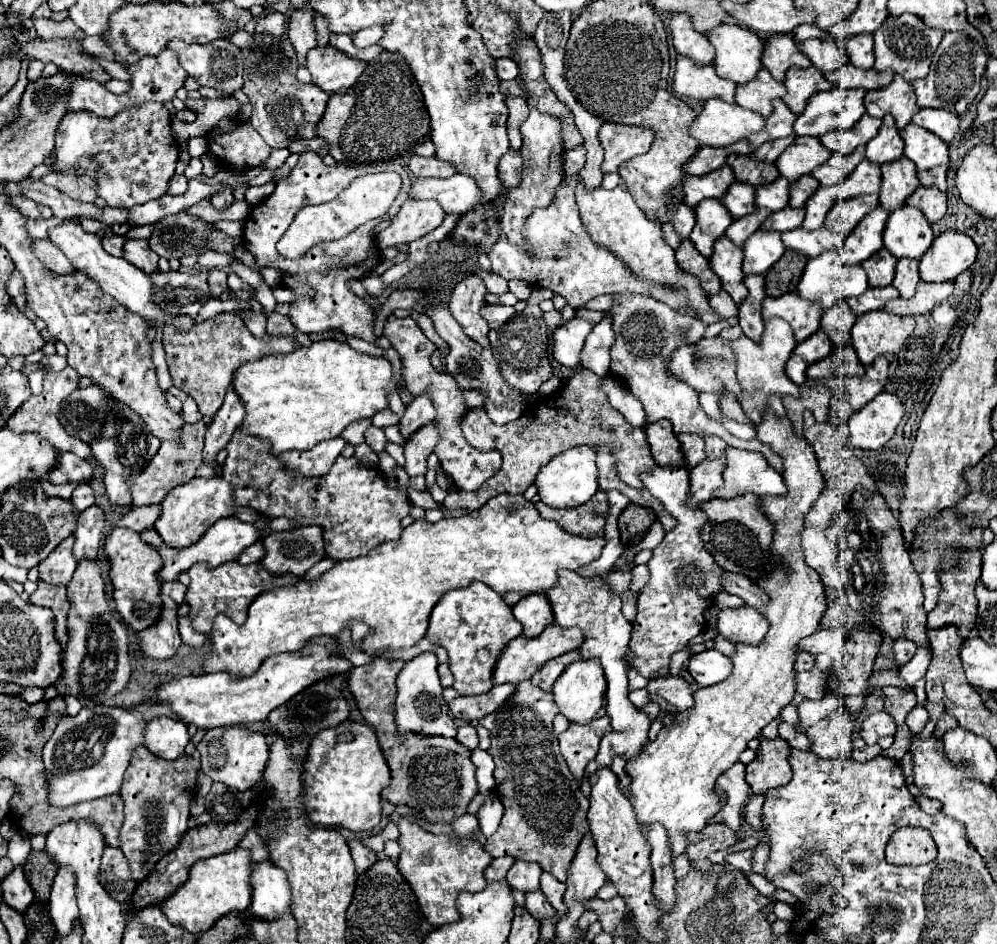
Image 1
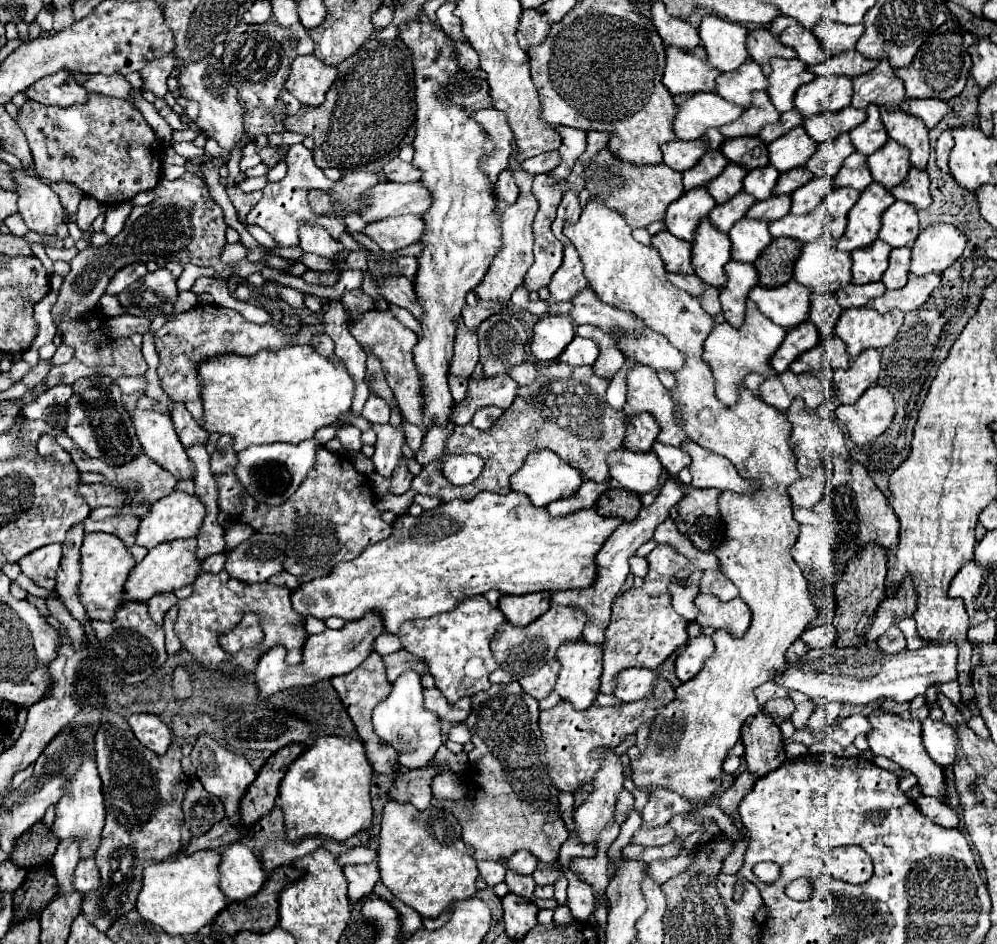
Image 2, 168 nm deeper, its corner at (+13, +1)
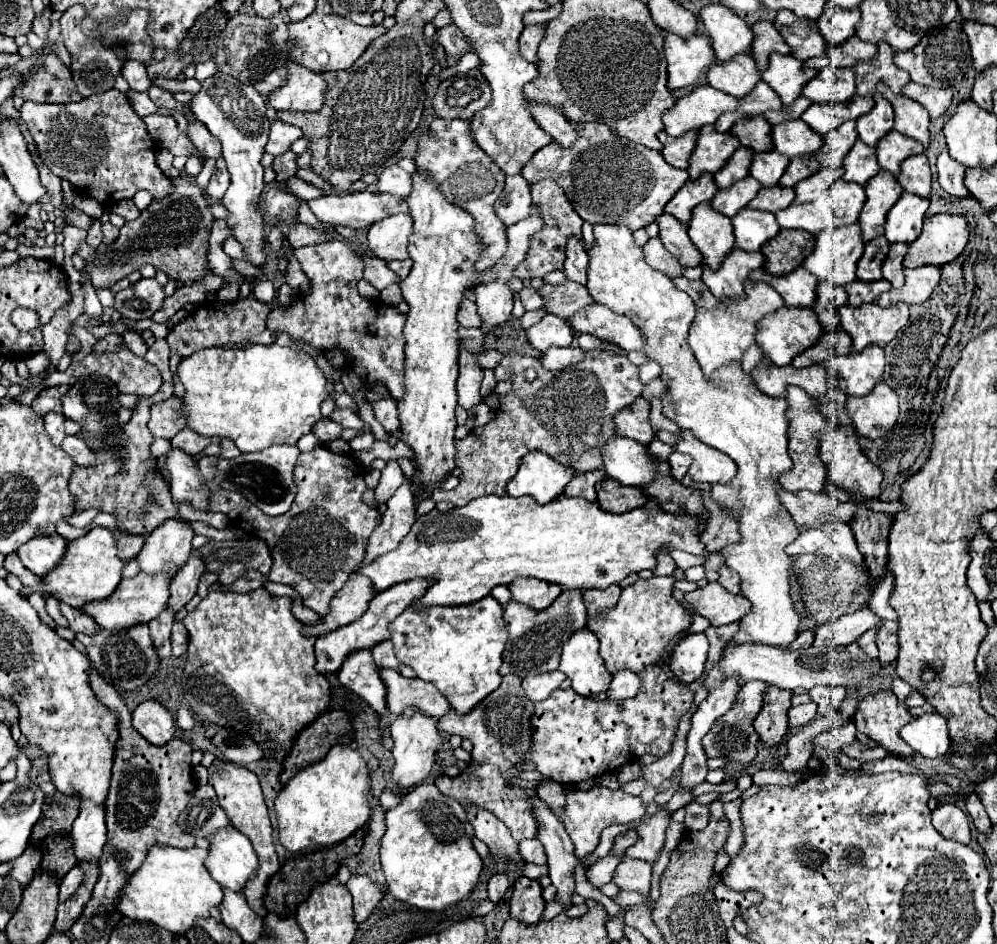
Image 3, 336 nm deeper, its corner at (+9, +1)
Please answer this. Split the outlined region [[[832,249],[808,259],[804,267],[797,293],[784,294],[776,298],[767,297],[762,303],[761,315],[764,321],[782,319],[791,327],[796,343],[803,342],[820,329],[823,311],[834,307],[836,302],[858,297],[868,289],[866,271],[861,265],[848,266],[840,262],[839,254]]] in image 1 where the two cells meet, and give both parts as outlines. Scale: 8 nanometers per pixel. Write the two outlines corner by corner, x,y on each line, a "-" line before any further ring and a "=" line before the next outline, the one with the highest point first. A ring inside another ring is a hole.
832,249
808,259
800,282
797,284
797,294
800,295
801,299
808,300
809,303
819,304
823,311
834,307
834,304
841,300
861,296
869,288
866,271
863,270
862,266
843,264
836,252
=
797,293
784,294
776,298
767,297
762,303
764,321
782,319
791,327
796,343
803,342
820,329
823,310
817,303
801,299

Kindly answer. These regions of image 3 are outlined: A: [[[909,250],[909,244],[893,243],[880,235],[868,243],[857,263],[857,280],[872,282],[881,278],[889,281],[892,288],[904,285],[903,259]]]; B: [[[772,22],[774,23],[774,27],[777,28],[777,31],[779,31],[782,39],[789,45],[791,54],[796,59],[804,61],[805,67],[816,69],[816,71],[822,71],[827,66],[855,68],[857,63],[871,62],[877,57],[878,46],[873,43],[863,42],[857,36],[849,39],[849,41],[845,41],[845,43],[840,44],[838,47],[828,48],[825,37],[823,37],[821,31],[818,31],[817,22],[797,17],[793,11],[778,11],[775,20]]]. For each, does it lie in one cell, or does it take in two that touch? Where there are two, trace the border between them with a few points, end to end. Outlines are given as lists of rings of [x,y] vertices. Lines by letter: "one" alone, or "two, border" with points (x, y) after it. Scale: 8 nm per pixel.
A: two, border (890, 244), (886, 257), (881, 264), (881, 274), (883, 277)
B: two, border (828, 48), (823, 55), (812, 56), (804, 62)

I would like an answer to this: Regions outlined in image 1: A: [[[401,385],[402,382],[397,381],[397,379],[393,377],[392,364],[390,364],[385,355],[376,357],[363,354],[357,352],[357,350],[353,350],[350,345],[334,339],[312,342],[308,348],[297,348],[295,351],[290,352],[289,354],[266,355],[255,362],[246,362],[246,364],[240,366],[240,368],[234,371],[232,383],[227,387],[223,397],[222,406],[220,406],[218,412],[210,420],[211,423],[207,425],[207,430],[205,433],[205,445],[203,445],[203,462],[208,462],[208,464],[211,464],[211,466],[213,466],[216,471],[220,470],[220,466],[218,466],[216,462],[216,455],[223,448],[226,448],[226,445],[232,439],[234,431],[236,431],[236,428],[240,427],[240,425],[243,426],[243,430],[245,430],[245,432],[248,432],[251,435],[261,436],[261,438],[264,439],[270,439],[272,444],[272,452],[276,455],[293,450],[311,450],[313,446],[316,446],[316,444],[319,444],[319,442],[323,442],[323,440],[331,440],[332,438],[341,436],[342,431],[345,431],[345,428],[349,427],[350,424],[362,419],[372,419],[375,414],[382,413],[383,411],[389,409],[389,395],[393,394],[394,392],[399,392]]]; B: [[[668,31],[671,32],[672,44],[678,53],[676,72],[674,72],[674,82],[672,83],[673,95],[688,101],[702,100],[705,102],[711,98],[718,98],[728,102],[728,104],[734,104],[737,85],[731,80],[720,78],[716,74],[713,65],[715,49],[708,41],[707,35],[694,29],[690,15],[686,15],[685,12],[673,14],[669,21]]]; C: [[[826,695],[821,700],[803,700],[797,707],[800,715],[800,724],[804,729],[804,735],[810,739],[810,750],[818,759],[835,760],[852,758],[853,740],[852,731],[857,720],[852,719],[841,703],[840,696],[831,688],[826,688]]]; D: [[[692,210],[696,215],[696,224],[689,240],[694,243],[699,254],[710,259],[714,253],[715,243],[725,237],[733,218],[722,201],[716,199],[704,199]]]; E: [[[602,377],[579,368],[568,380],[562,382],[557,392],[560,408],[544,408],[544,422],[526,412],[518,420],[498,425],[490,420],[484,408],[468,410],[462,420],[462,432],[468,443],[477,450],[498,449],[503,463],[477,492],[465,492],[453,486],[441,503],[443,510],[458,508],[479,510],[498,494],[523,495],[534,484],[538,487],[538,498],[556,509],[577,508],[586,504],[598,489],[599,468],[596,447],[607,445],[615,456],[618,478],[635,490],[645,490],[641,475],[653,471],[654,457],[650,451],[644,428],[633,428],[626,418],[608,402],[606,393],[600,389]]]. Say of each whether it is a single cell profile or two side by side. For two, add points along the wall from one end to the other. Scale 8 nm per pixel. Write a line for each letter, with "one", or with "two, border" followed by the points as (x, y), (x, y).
A: two, border (232, 384), (244, 405), (244, 418), (241, 424)
B: two, border (678, 55), (686, 55), (697, 64), (712, 64)
C: two, border (840, 702), (824, 719), (804, 729)
D: one
E: two, border (595, 448), (584, 444), (565, 449), (552, 457), (539, 469), (534, 483)

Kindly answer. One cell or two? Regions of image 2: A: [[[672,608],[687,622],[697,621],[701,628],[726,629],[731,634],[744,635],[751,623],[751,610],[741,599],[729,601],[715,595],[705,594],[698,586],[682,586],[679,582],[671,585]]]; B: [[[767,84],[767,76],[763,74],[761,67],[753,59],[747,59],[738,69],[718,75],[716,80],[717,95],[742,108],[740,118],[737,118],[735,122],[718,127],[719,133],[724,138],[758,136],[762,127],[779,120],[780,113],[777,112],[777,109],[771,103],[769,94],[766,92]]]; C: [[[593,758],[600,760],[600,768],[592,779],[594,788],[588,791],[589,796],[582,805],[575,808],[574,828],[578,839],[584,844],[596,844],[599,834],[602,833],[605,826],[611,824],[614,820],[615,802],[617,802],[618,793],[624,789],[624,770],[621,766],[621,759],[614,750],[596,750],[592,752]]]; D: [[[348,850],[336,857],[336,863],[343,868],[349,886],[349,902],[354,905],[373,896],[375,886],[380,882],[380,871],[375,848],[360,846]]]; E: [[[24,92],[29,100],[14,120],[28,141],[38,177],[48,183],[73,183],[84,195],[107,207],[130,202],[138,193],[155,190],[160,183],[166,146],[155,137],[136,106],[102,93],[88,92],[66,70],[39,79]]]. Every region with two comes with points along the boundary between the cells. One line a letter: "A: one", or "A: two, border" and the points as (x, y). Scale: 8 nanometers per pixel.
A: two, border (700, 591), (692, 601), (698, 611), (695, 620)
B: two, border (765, 90), (755, 90), (751, 94), (750, 103), (742, 110)
C: one
D: two, border (375, 861), (372, 860), (367, 863), (358, 864), (352, 863), (343, 868)
E: two, border (88, 92), (84, 102), (65, 107), (43, 104), (37, 100), (29, 100)

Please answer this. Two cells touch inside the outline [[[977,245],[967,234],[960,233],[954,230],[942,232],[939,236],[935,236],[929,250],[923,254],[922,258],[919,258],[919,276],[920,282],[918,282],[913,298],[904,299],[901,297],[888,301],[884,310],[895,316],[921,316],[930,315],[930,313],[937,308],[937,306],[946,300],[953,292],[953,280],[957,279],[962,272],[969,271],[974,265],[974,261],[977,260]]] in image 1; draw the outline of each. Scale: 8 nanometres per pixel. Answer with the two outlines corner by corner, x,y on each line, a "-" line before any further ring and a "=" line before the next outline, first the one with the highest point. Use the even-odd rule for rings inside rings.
954,230
942,232
919,258
919,276
924,282
953,281
973,267
977,252
976,243
967,234
=
920,279
913,298
901,297
888,301
884,310
895,316
930,315
953,292
953,281
946,283
924,282

